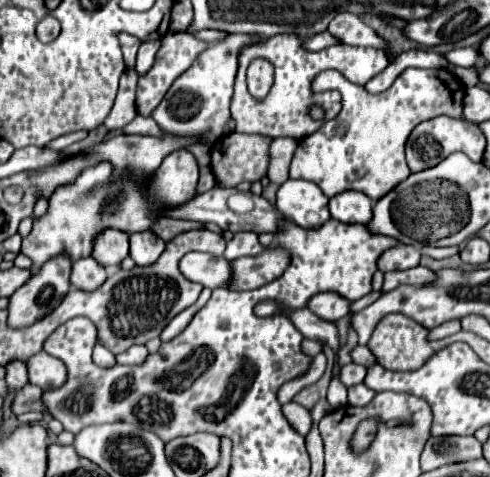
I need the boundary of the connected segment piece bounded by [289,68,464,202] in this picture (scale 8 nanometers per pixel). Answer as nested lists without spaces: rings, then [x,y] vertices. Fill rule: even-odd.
[[[407,68],[395,78],[389,90],[373,96],[367,94],[363,86],[347,82],[337,70],[323,70],[313,80],[313,92],[339,90],[343,94],[343,106],[333,120],[327,120],[315,134],[299,142],[291,160],[289,176],[315,182],[327,198],[345,190],[359,190],[373,202],[381,200],[411,174],[405,164],[405,142],[411,130],[419,122],[441,114],[451,118],[463,116],[463,98],[458,100],[459,87],[464,88],[448,70]]]

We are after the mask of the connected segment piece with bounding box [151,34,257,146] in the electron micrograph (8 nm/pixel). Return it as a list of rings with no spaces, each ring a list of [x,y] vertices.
[[[231,34],[223,42],[213,44],[209,50],[199,54],[195,64],[183,72],[161,104],[153,110],[151,118],[159,124],[165,134],[181,136],[181,138],[195,138],[205,146],[215,144],[223,136],[227,122],[231,120],[231,98],[233,98],[233,82],[237,72],[237,54],[247,42],[255,42],[257,38],[251,34]]]

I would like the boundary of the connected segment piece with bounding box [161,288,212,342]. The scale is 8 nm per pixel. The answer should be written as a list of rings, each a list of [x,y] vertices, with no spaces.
[[[203,288],[203,292],[201,292],[201,296],[198,297],[197,301],[189,308],[183,310],[183,312],[161,332],[161,340],[167,342],[167,340],[173,340],[177,334],[181,334],[181,332],[187,328],[187,324],[191,322],[193,316],[205,306],[211,294],[212,291],[209,288]]]

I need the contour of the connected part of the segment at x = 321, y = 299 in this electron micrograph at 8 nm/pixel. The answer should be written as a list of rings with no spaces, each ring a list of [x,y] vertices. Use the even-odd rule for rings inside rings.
[[[319,294],[311,298],[309,310],[327,322],[337,322],[351,312],[351,302],[339,294]]]

